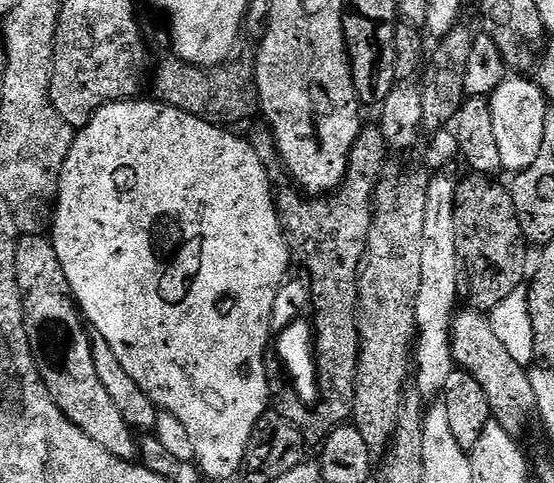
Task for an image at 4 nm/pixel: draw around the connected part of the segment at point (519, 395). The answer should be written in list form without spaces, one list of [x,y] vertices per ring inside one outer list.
[[[462,308],[454,315],[452,329],[450,332],[450,351],[454,357],[455,363],[461,369],[467,370],[468,373],[484,388],[484,396],[488,396],[490,405],[490,417],[493,421],[504,428],[504,432],[515,436],[521,435],[520,432],[530,422],[530,417],[535,417],[538,401],[532,392],[532,380],[530,379],[527,367],[521,366],[512,358],[508,349],[504,348],[499,337],[496,336],[490,327],[490,319],[485,313],[469,308]]]

